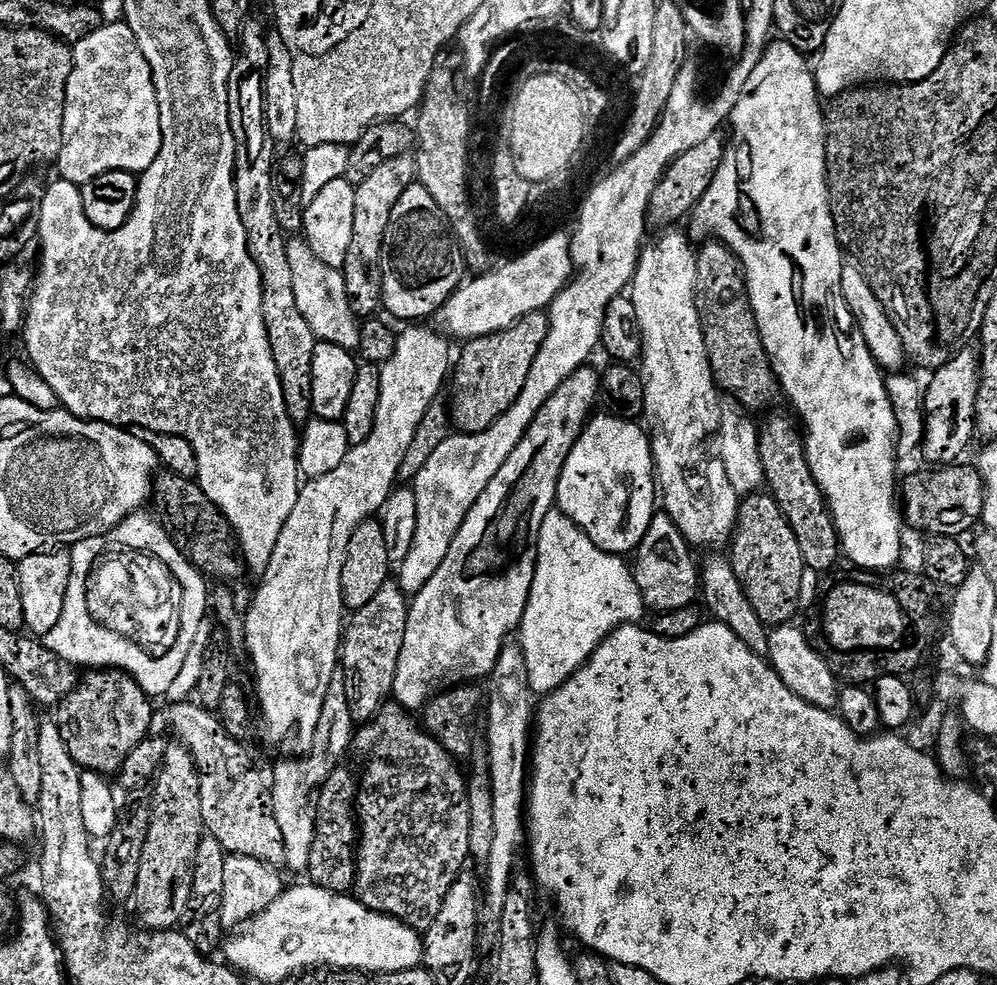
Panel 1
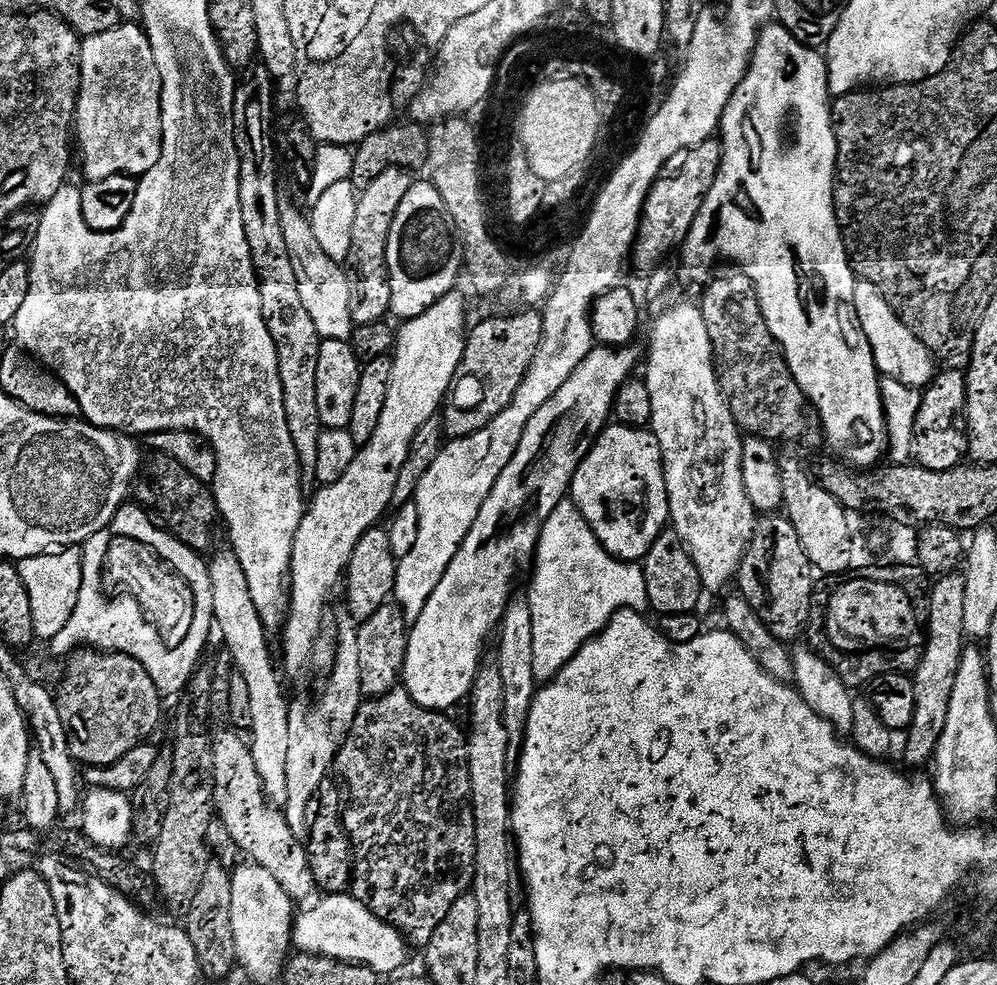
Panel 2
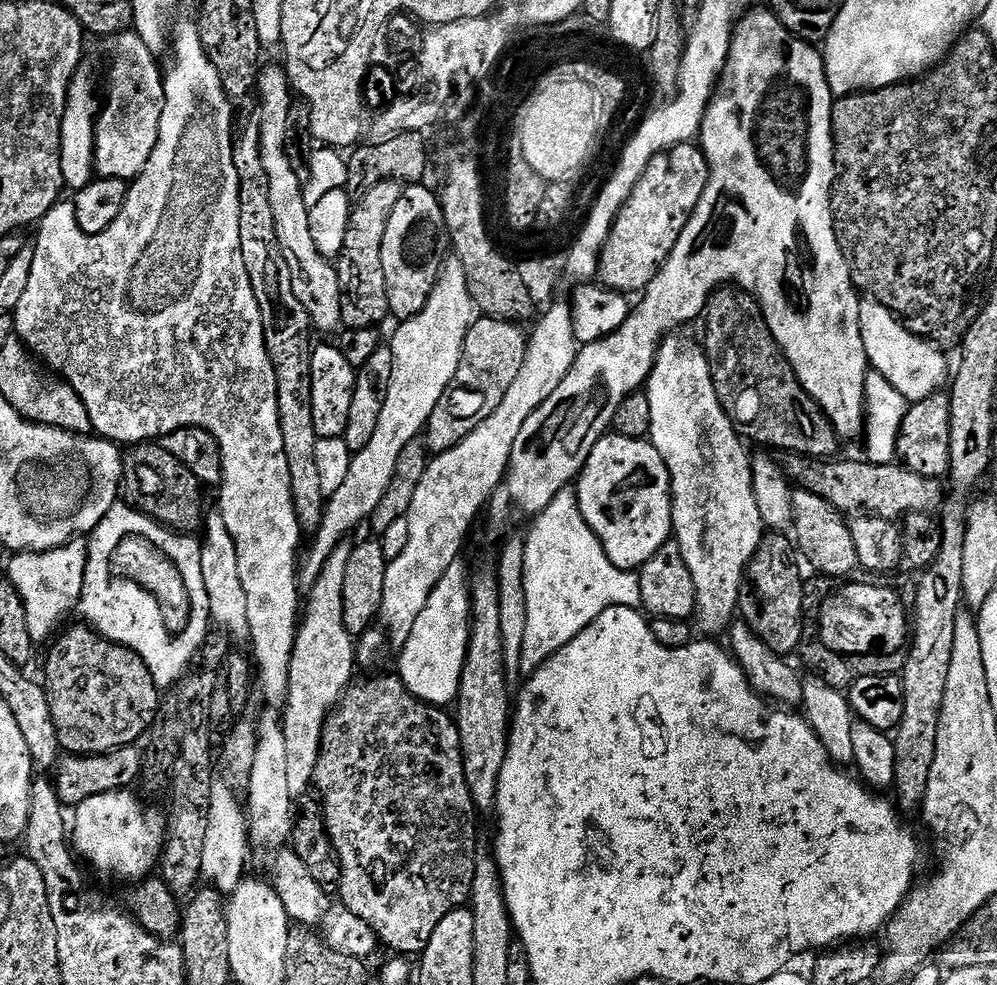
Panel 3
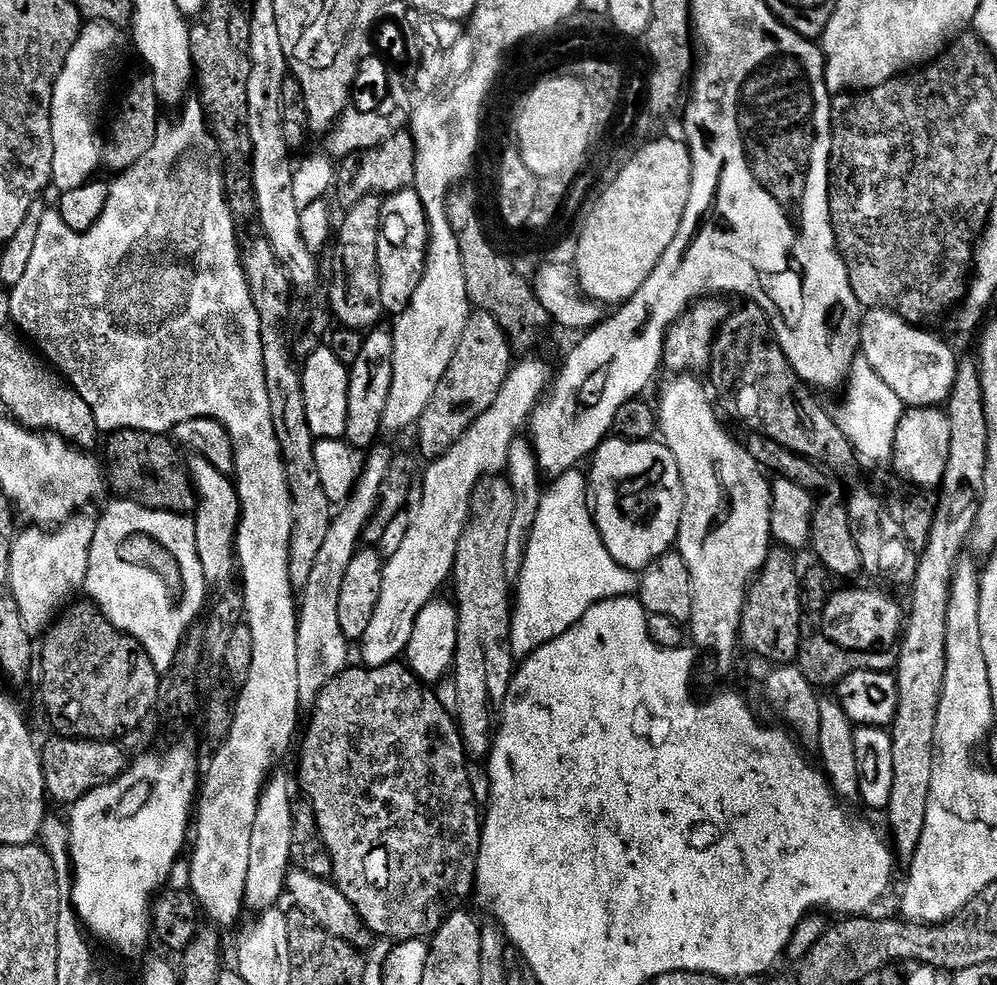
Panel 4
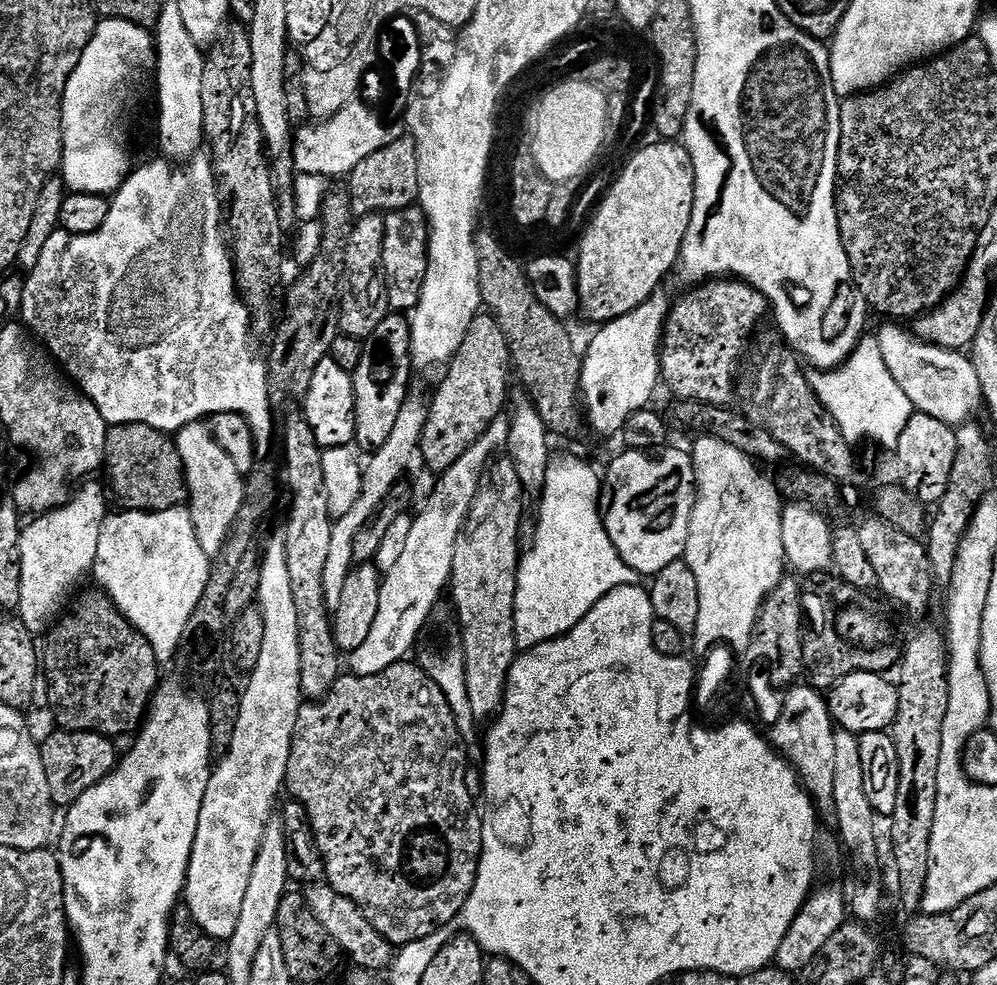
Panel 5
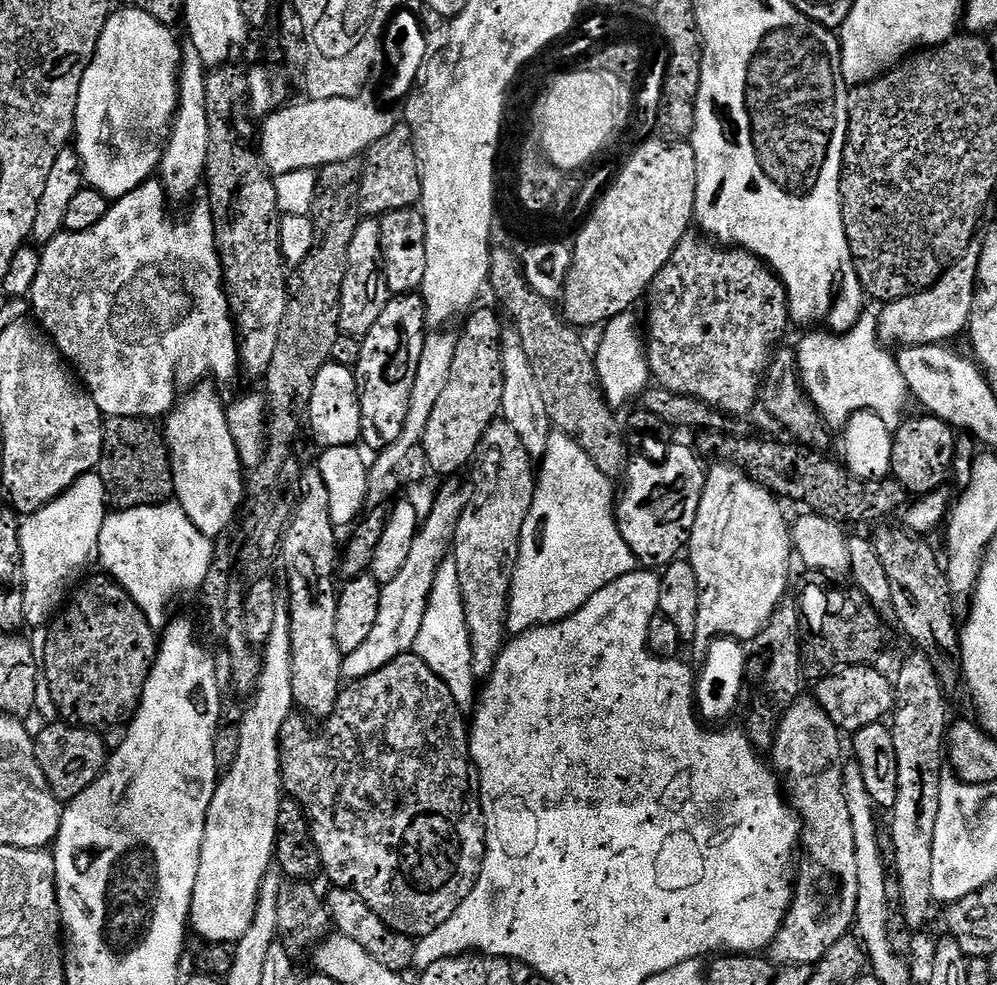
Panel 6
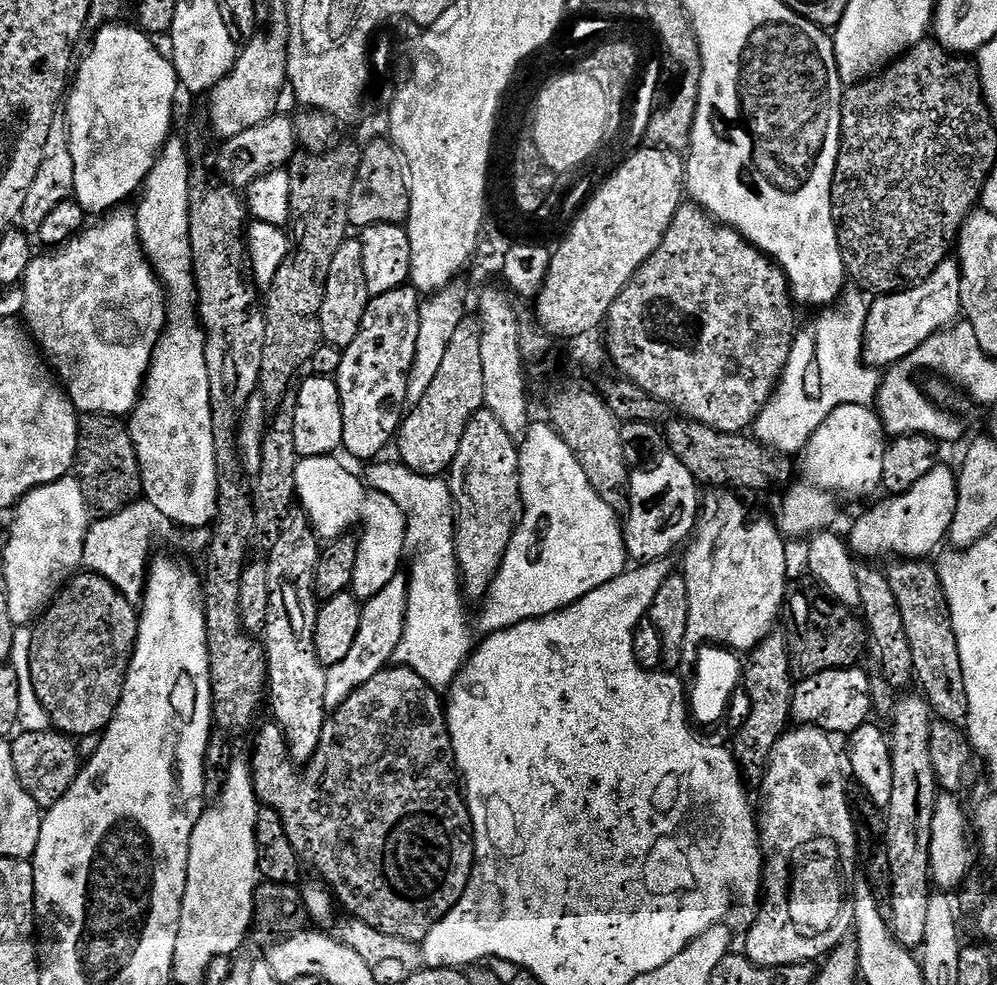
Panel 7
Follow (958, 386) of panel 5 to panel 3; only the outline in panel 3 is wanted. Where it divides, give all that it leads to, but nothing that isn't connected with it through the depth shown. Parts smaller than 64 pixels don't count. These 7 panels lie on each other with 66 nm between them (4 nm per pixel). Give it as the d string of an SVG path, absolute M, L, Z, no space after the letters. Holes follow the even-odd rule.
M871 298L861 299L860 302L860 333L862 334L862 346L866 346L869 365L898 394L902 394L905 400L915 402L924 400L941 387L940 380L934 373L928 372L928 364L936 364L940 356L936 352L928 352L929 341L923 336L916 336L910 329L904 327L895 312L890 311Z

